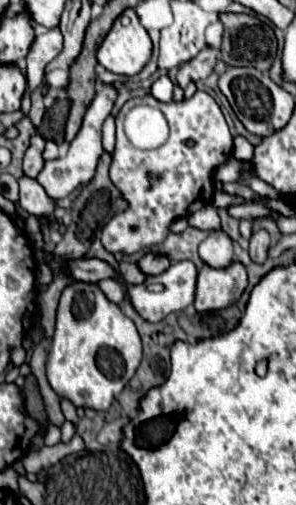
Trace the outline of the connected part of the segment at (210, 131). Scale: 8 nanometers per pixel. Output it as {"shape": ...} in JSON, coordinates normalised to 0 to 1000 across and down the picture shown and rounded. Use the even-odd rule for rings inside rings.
{"shape":[[[672,178],[639,198],[611,198],[598,206],[537,202],[517,194],[517,186],[443,194],[422,202],[389,242],[395,285],[375,321],[375,356],[436,400],[436,412],[382,428],[348,448],[341,483],[382,503],[409,499],[443,507],[483,491],[544,483],[564,471],[571,448],[591,432],[632,432],[645,420],[699,408],[720,396],[720,341],[780,313],[787,269],[733,202],[699,182]],[[463,206],[503,206],[557,226],[578,265],[551,289],[524,297],[470,297],[429,277],[416,261],[416,234]]]}

